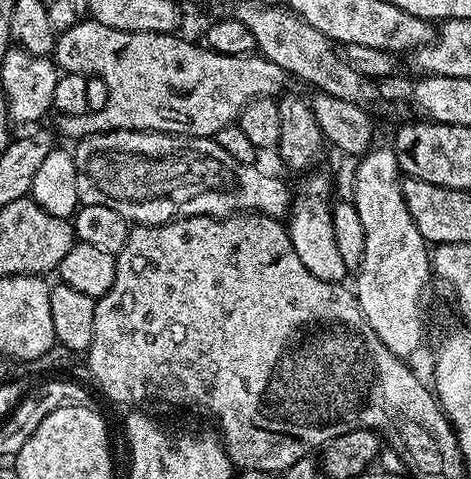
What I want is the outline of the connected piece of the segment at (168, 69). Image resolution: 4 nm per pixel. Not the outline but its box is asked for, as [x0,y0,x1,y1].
[51,17,287,141]

